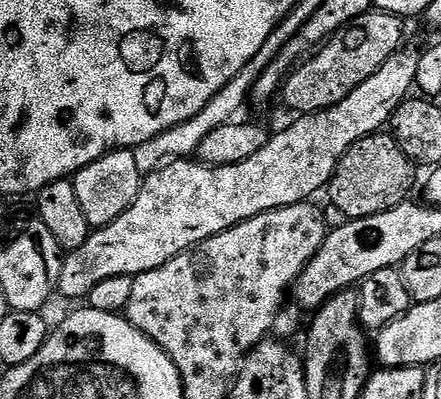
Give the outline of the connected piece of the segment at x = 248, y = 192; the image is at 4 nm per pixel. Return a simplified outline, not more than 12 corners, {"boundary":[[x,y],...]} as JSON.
{"boundary":[[399,49],[238,165],[177,159],[60,265],[87,300],[327,188],[413,94]]}

